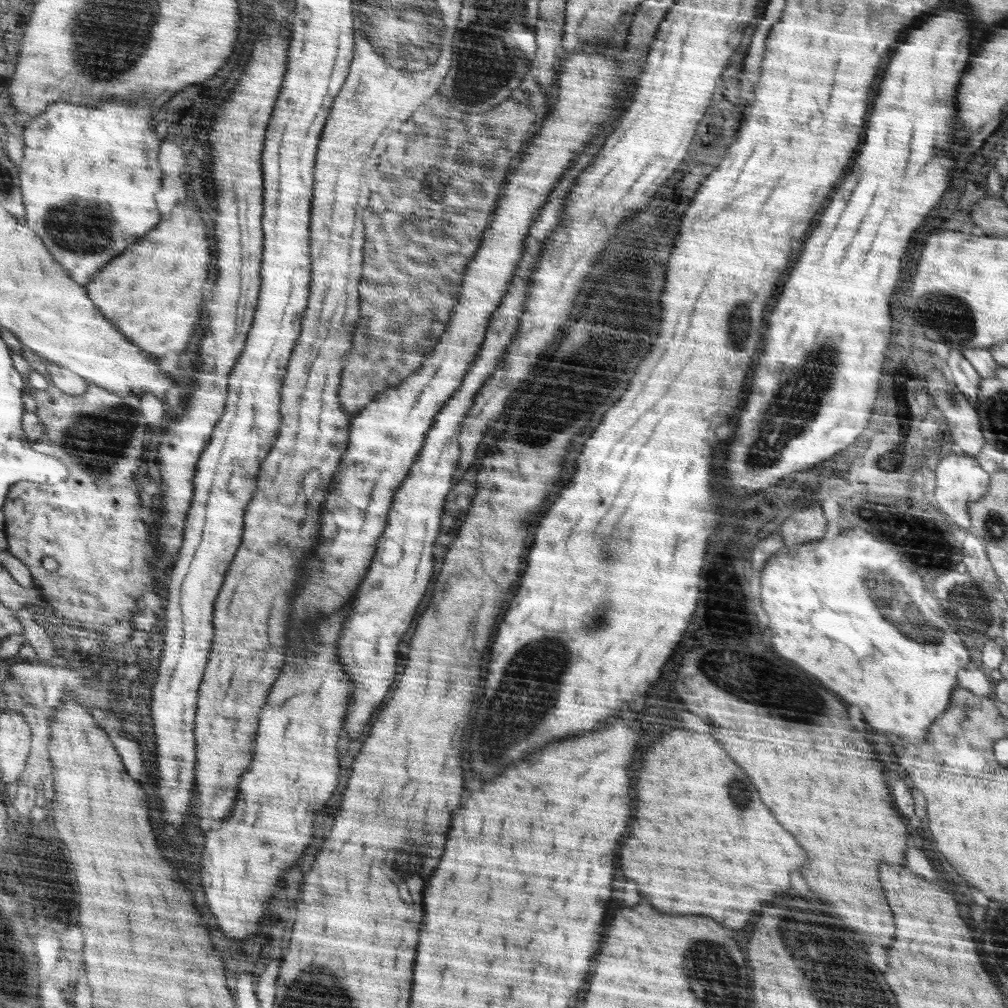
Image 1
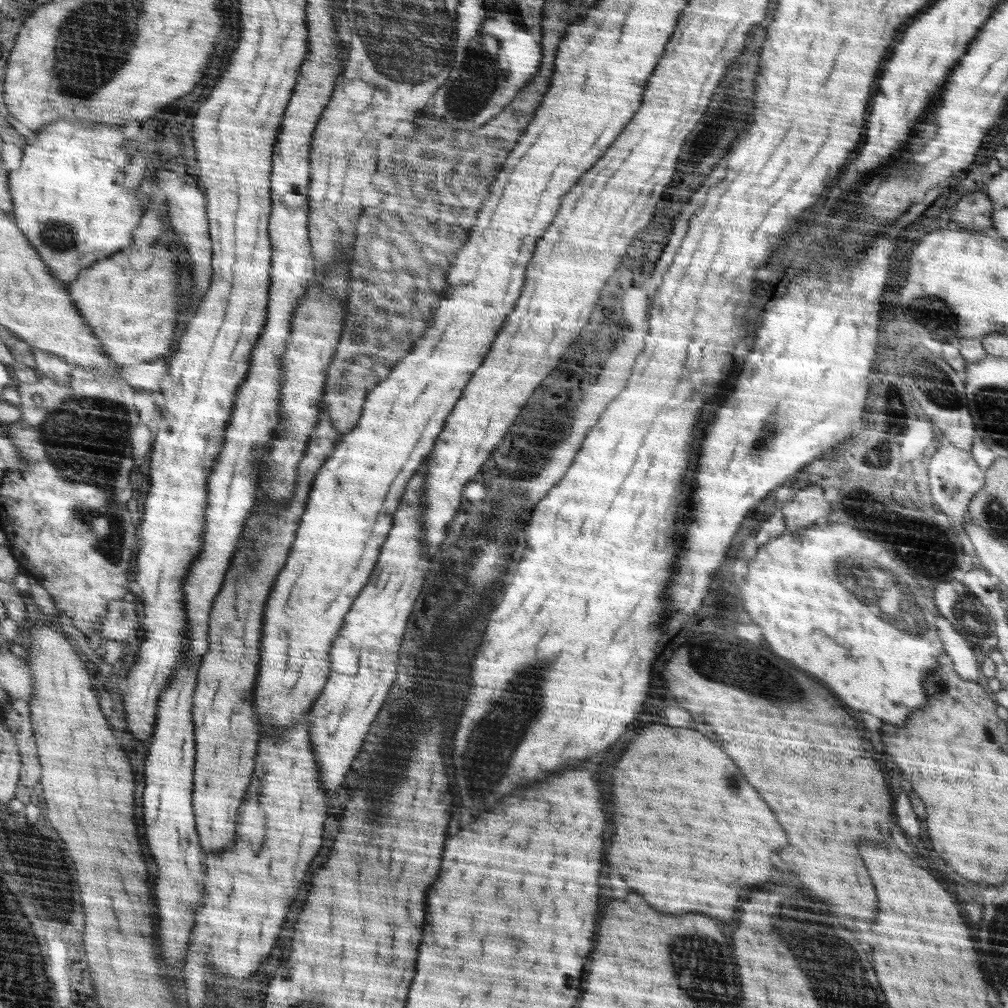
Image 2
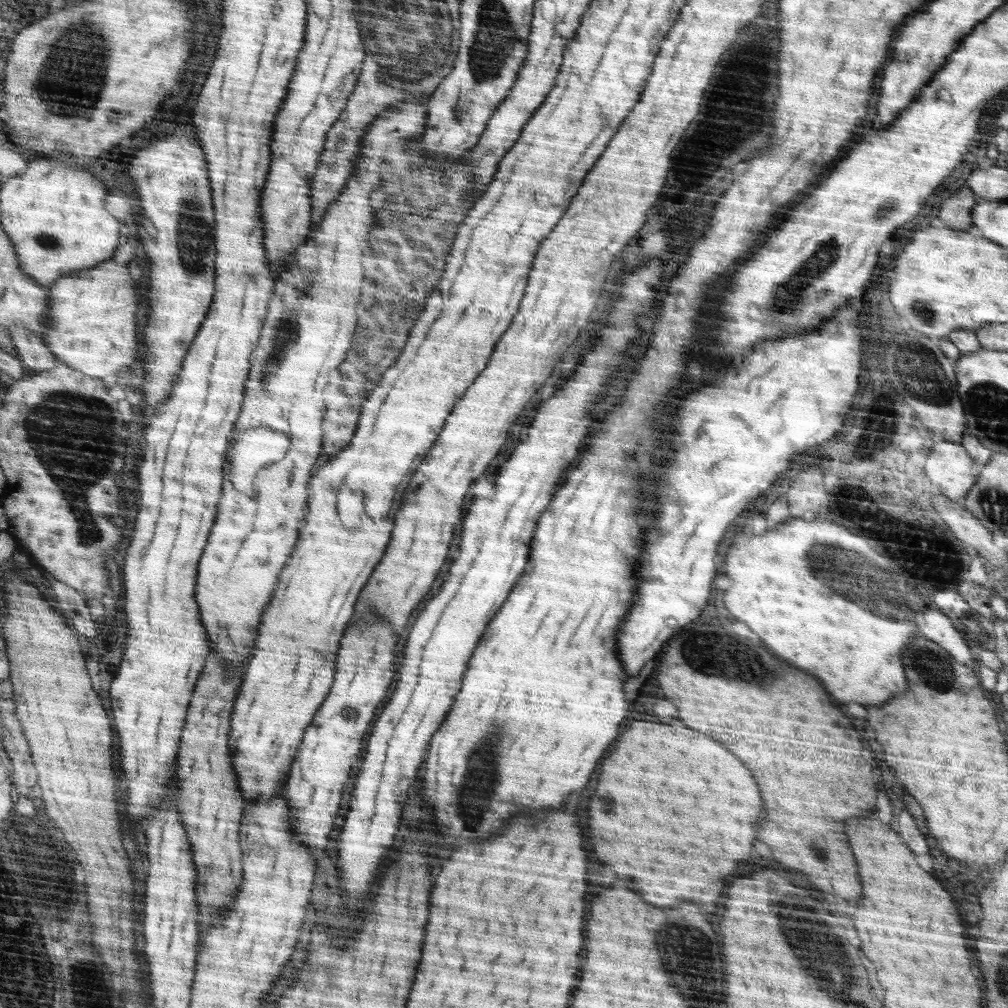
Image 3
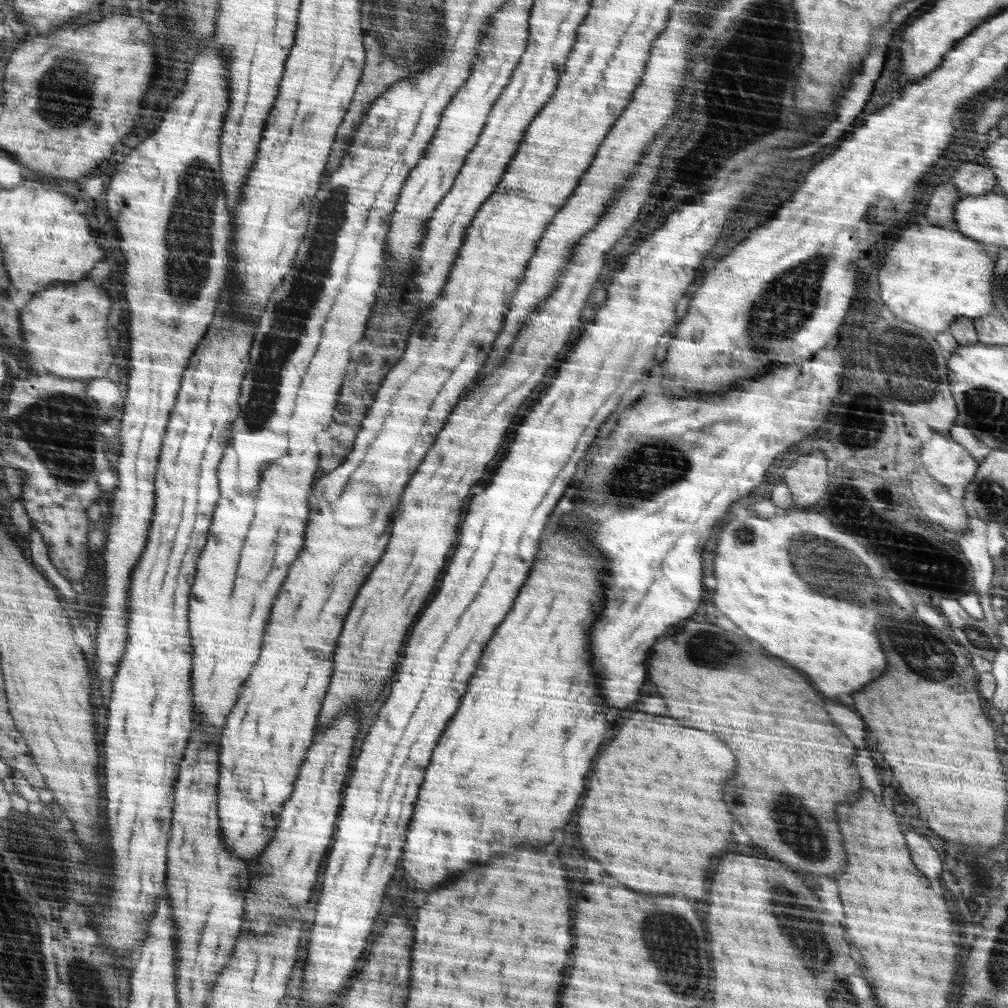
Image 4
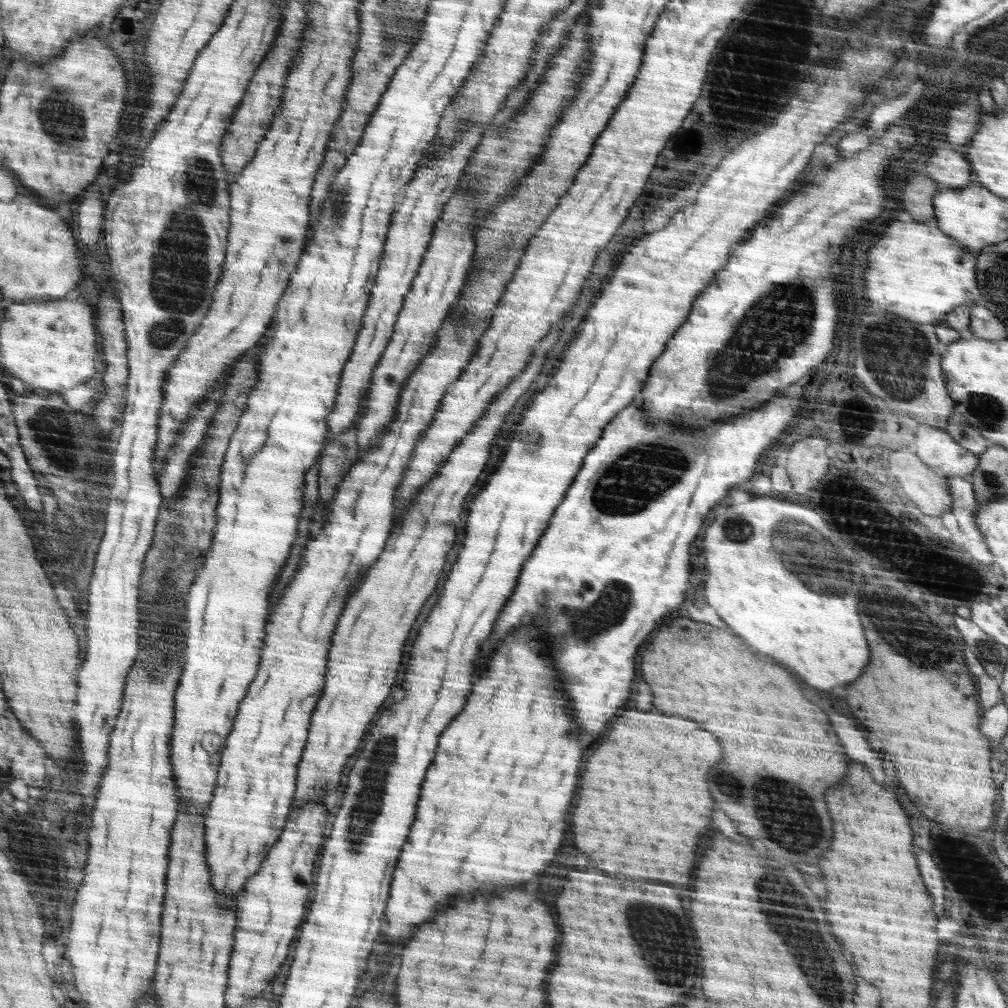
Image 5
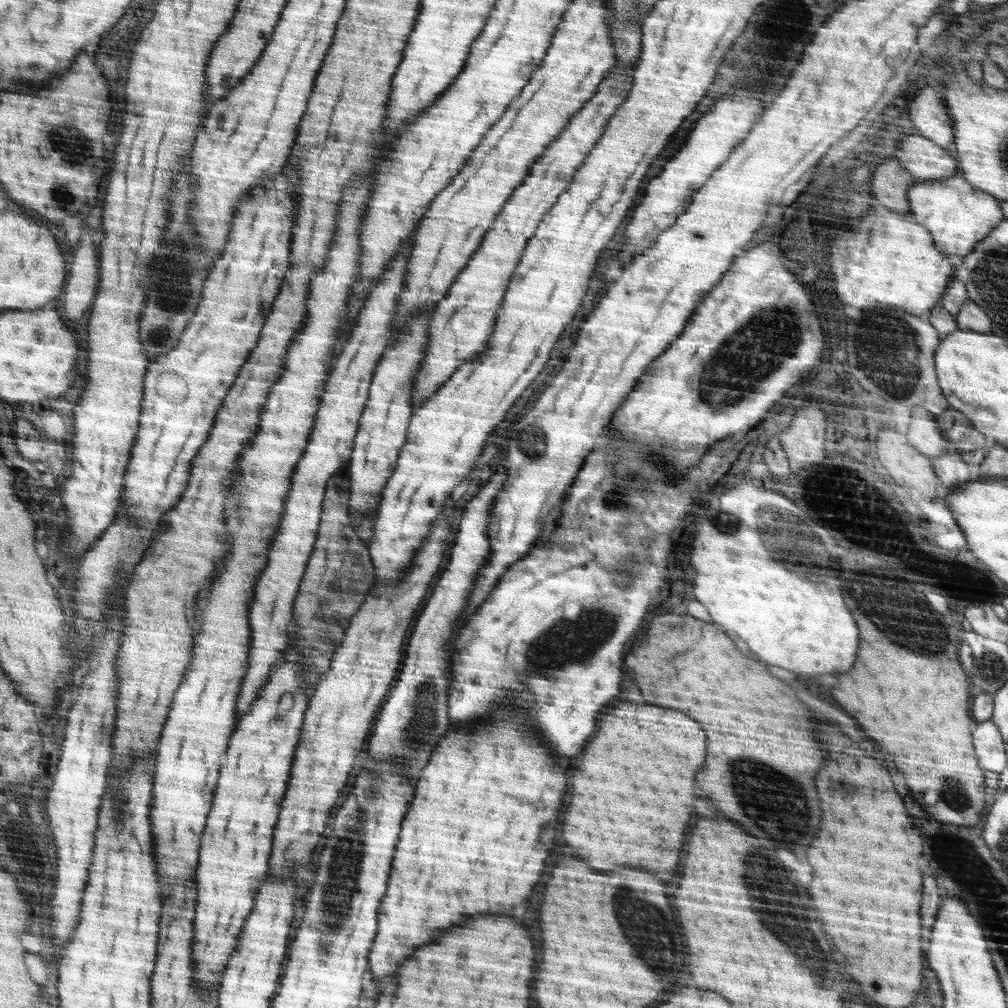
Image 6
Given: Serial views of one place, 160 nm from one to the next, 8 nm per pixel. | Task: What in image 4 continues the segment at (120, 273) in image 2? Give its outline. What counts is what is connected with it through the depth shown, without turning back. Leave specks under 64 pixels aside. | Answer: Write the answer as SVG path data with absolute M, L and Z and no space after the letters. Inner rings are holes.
M90 279L71 283L70 285L49 288L37 293L21 310L25 345L23 355L35 370L58 374L62 378L78 378L89 381L90 378L106 377L106 372L114 360L112 344L108 340L108 314L110 314L110 298L108 294L94 286Z

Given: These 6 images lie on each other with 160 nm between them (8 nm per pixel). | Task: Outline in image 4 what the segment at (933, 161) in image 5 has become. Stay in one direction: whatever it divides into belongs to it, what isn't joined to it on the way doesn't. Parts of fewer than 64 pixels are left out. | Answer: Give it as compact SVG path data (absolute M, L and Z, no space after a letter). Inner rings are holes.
M969 159L957 166L950 182L965 195L981 195L997 192L995 172L990 167L985 167Z

